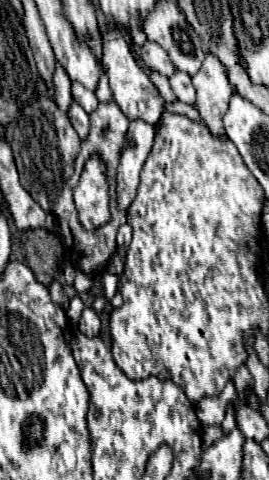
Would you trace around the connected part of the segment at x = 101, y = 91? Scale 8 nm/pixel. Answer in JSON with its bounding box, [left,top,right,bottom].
[95,69,111,101]

